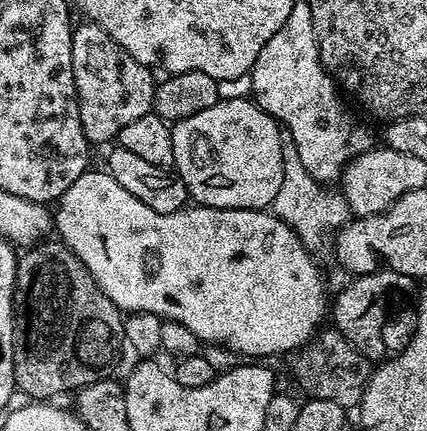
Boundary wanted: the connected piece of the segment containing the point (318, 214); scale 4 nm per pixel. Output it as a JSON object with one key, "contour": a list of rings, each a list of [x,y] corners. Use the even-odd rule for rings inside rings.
{"contour":[[[285,141],[282,148],[284,163],[282,164],[282,184],[278,187],[278,196],[274,196],[270,207],[271,213],[280,218],[300,237],[300,243],[309,251],[317,252],[324,246],[324,237],[331,235],[340,225],[350,218],[348,202],[339,193],[327,194],[325,187],[317,182],[310,172],[302,166],[298,156],[298,148],[292,141]]]}

